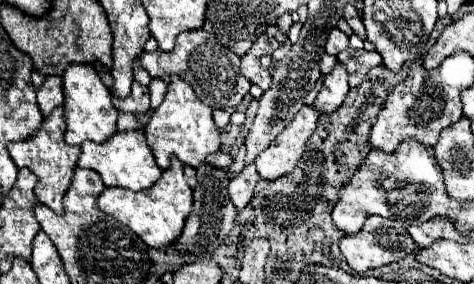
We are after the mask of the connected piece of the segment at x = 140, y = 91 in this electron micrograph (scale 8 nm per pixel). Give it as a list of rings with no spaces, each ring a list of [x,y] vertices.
[[[134,82],[130,96],[118,98],[112,94],[112,104],[120,112],[132,112],[132,114],[144,114],[150,108],[150,98],[148,98],[148,86],[142,86]]]

